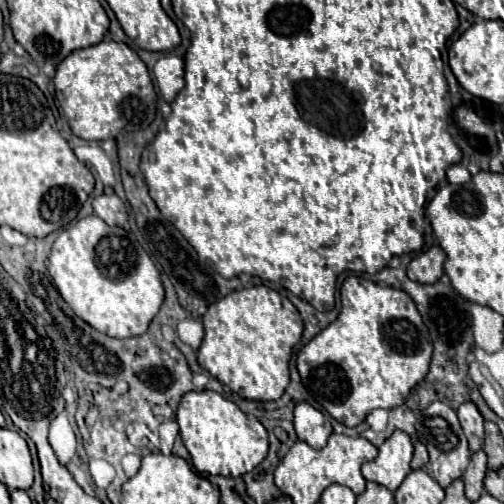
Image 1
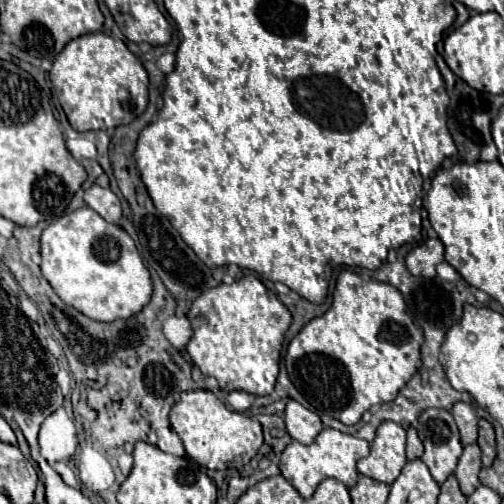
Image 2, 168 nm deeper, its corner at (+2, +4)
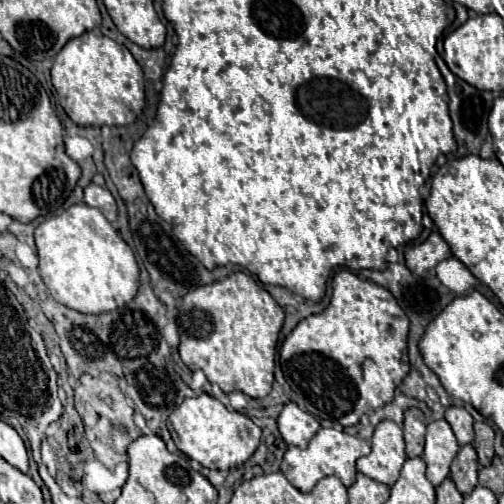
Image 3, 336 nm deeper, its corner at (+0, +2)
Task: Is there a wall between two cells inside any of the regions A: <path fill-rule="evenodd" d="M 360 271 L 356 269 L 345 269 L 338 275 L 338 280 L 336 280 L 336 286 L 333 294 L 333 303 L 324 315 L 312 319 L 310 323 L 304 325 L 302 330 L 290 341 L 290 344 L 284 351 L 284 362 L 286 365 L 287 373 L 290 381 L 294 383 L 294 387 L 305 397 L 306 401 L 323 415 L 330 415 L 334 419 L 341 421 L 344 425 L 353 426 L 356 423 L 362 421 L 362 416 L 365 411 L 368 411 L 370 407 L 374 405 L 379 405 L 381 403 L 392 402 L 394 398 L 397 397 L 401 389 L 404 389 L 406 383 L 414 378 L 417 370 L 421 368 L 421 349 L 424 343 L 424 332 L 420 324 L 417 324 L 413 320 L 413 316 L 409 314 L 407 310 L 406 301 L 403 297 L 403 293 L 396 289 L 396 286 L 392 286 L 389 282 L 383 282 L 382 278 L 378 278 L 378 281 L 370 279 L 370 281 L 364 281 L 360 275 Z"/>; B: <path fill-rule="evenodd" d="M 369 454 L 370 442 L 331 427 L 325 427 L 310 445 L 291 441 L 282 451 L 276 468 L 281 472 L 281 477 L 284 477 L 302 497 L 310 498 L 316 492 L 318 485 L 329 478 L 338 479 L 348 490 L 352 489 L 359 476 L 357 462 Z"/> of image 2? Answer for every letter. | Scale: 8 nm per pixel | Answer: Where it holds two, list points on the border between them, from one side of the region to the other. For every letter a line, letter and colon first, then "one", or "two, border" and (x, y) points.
A: one
B: one

